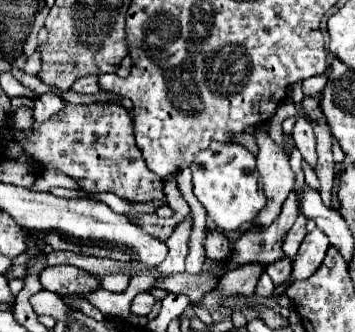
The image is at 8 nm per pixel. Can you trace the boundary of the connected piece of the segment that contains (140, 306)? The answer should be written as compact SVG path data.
M138 293L134 297L130 309L132 309L134 315L148 315L152 311L154 303L156 303L156 297L154 295L150 295L150 293Z

